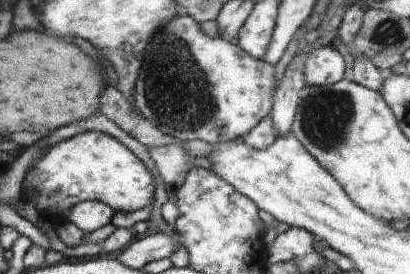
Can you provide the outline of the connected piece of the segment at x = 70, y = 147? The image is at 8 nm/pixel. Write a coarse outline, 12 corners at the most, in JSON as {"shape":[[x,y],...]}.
{"shape":[[112,135],[48,147],[25,192],[64,216],[78,201],[114,212],[154,200],[152,173]]}

